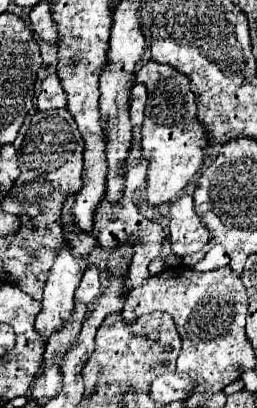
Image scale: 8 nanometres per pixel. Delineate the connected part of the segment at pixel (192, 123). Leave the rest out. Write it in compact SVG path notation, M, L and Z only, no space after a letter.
M150 60L136 74L135 83L144 84L148 90L148 104L142 124L142 156L148 160L148 202L158 206L176 200L188 182L192 182L208 158L210 142L206 138L206 130L198 122L196 96L190 90L188 76L174 70L174 66L156 64Z

